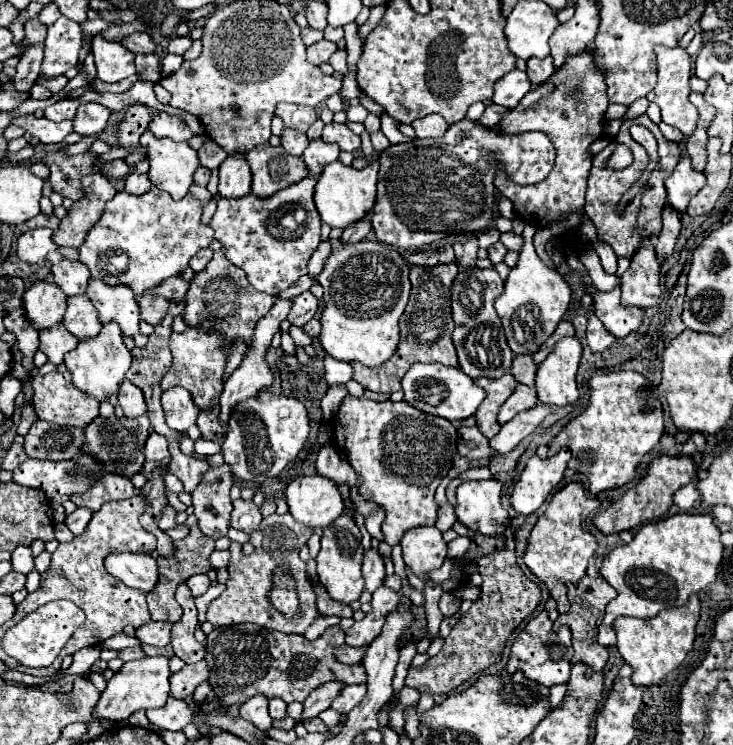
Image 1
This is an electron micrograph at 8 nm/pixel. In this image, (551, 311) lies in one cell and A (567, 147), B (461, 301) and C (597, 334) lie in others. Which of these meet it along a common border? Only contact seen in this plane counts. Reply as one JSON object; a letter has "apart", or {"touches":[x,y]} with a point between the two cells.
{"A":{"touches":[531,223]},"B":{"touches":[501,323]},"C":"apart"}

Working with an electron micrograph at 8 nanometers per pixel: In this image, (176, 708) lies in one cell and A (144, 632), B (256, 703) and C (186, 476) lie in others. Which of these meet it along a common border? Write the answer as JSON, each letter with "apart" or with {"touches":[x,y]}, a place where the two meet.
{"A":"apart","B":"apart","C":"apart"}

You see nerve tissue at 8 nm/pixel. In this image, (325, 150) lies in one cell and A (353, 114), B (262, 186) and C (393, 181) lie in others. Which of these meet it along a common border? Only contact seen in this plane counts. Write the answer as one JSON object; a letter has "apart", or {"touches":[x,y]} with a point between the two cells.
{"A":"apart","B":{"touches":[305,164]},"C":"apart"}

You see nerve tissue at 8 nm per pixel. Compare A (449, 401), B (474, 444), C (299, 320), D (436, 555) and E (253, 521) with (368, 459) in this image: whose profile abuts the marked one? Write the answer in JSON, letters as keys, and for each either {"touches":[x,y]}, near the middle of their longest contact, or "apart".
{"A":{"touches":[428,413]},"B":{"touches":[457,439]},"C":"apart","D":{"touches":[413,527]},"E":"apart"}

